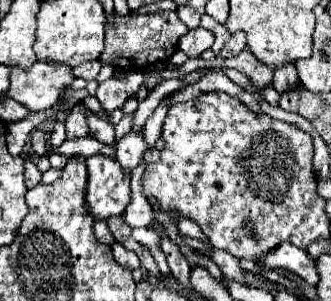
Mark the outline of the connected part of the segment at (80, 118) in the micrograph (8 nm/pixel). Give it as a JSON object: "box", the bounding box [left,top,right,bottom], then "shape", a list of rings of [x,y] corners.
{"box":[65,108,89,140],"shape":[[[75,108],[75,110],[71,112],[71,116],[65,120],[65,130],[67,130],[67,140],[89,136],[87,120],[85,120],[85,116],[83,116],[83,112],[81,112],[79,108]]]}

